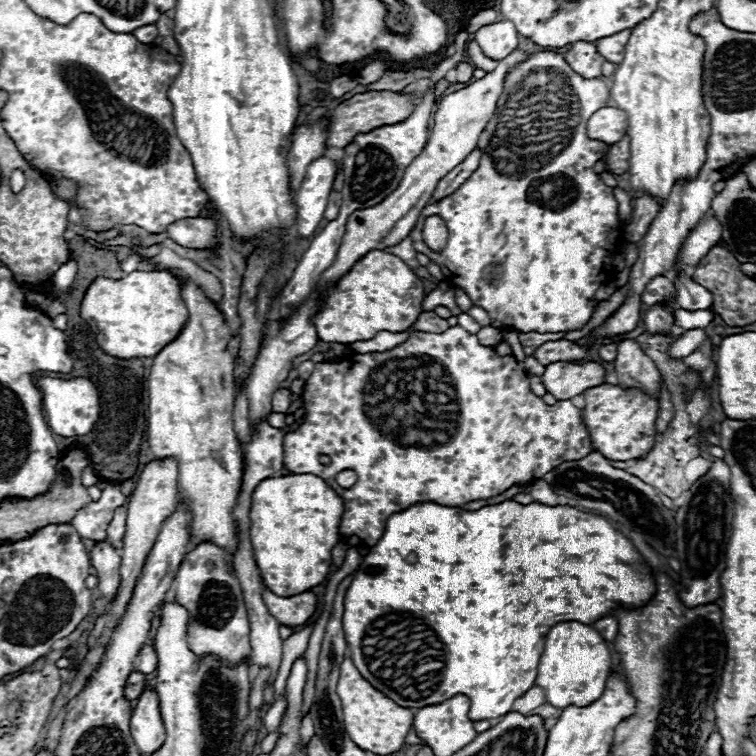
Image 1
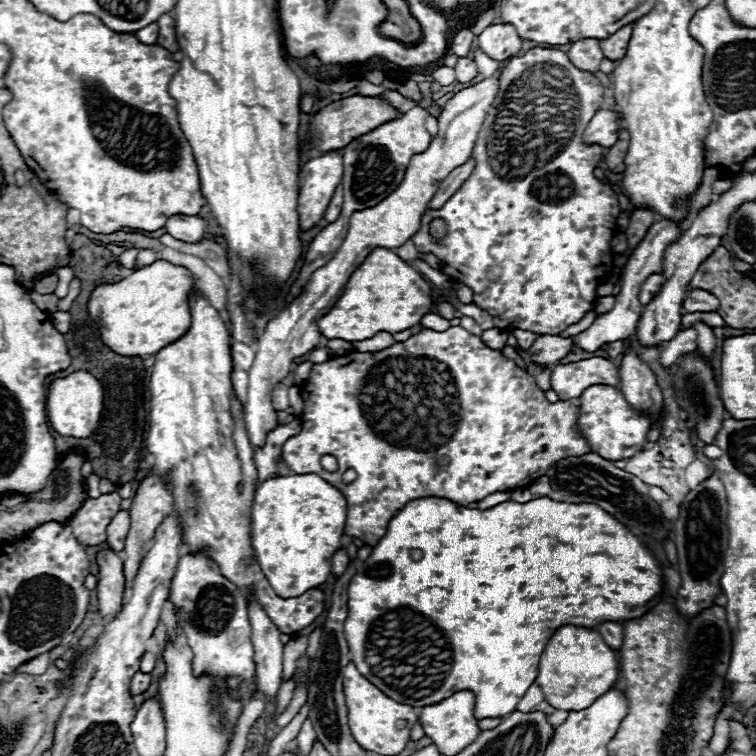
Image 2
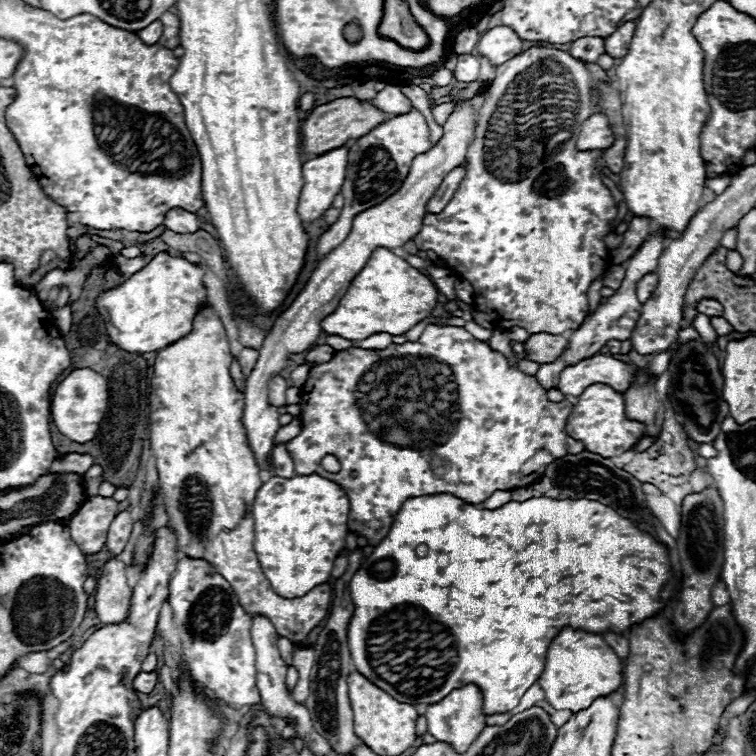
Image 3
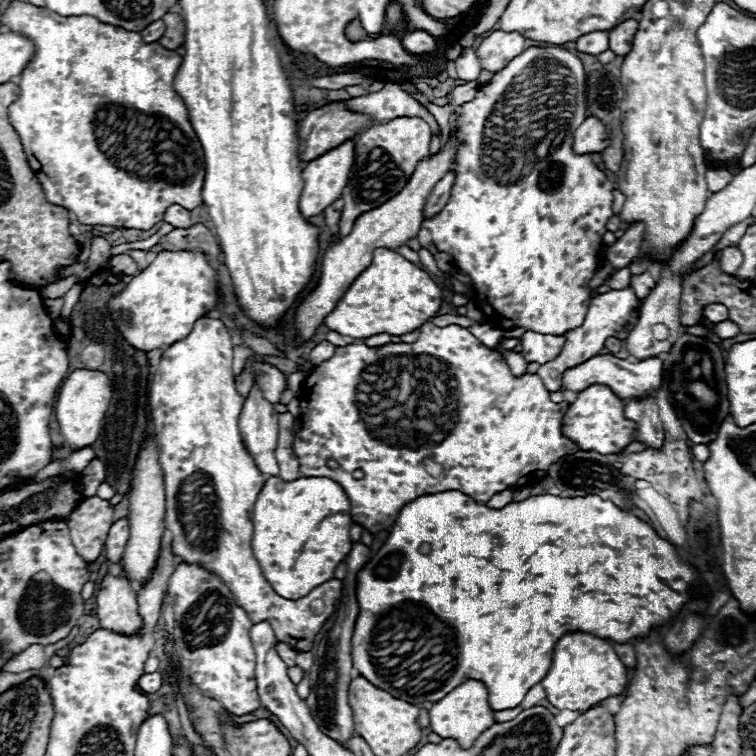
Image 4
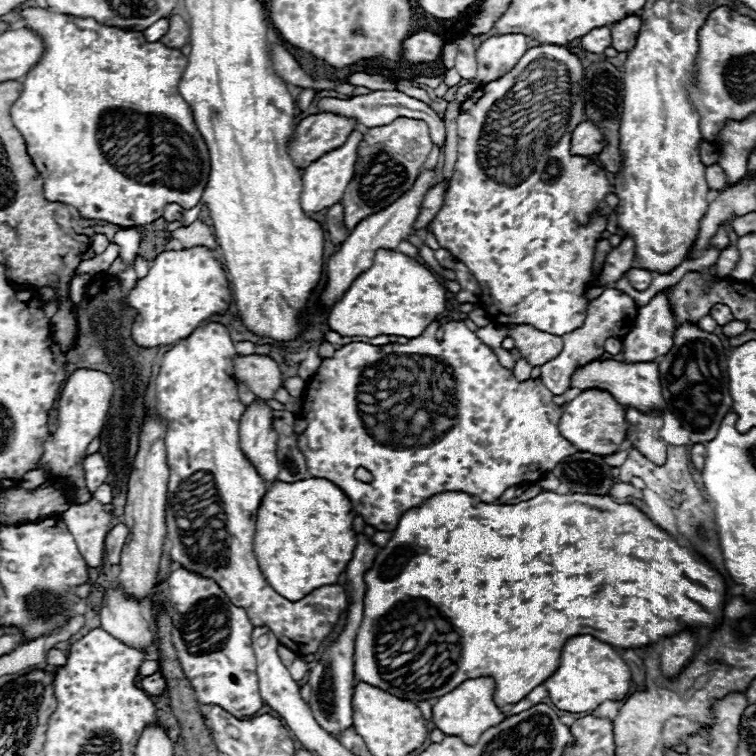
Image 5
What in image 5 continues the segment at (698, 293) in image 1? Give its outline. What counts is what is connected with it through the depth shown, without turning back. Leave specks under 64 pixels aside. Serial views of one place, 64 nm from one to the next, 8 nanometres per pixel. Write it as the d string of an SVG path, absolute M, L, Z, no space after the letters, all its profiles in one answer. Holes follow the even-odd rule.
M714 304L714 306L712 306L712 310L710 310L710 314L712 314L712 318L714 318L720 326L724 326L724 324L728 324L728 322L732 322L732 320L734 320L734 316L732 316L730 308L728 308L728 306L724 306L724 304Z

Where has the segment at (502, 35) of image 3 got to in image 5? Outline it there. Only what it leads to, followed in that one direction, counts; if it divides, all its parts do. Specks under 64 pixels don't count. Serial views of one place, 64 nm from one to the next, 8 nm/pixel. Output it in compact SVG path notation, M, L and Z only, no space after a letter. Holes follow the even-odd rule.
M504 34L484 40L482 46L478 46L476 50L478 72L472 82L484 86L492 80L498 80L516 66L516 62L526 54L526 50L528 38L524 34Z

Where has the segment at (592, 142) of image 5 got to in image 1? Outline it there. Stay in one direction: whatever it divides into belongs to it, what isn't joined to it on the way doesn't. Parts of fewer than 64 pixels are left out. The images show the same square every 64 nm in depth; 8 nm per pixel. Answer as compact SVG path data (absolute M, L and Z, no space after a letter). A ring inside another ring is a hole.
M600 108L598 112L592 114L588 120L588 138L600 140L606 144L616 144L624 134L626 134L628 122L626 122L626 112L620 108Z

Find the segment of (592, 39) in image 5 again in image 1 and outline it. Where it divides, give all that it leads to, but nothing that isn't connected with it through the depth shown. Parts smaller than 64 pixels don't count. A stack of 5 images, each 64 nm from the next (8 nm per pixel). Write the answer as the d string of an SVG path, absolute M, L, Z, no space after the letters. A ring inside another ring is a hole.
M574 42L572 48L564 54L564 58L568 60L568 64L572 66L574 72L580 72L580 76L584 78L598 78L600 76L600 68L604 58L600 56L598 48L594 42Z

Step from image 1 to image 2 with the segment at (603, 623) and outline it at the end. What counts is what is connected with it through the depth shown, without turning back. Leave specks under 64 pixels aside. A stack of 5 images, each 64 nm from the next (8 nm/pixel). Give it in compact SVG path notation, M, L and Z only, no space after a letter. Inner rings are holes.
M606 622L602 626L596 628L598 634L604 638L604 642L612 648L612 650L620 650L622 648L622 640L624 640L624 632L622 632L622 626L616 624L616 622Z

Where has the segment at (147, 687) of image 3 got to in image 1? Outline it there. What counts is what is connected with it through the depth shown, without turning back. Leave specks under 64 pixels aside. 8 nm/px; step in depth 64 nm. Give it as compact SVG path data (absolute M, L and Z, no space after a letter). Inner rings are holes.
M132 672L132 676L128 676L128 684L124 688L124 696L128 696L128 700L134 700L142 694L146 686L146 674L142 672Z

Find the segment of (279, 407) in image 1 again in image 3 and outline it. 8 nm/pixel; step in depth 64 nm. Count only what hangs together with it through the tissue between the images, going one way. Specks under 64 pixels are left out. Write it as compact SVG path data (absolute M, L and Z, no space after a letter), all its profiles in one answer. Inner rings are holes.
M272 376L268 382L268 400L272 406L286 406L286 392L288 382L282 376Z

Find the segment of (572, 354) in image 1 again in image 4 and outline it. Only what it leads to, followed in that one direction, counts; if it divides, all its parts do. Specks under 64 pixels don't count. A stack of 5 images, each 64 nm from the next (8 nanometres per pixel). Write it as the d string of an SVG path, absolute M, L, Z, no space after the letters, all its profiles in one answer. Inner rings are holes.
M524 330L524 334L518 338L522 346L522 356L526 362L538 362L546 364L548 360L554 360L564 346L564 336L552 336L552 334L538 334L532 330Z

